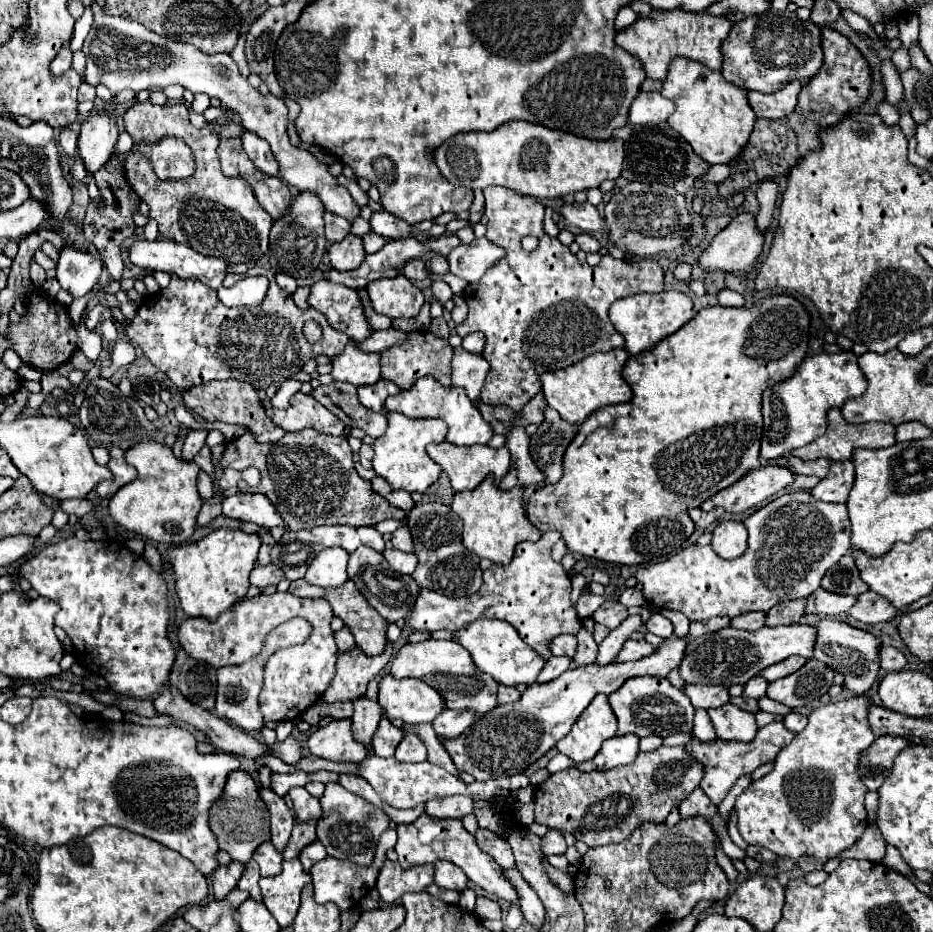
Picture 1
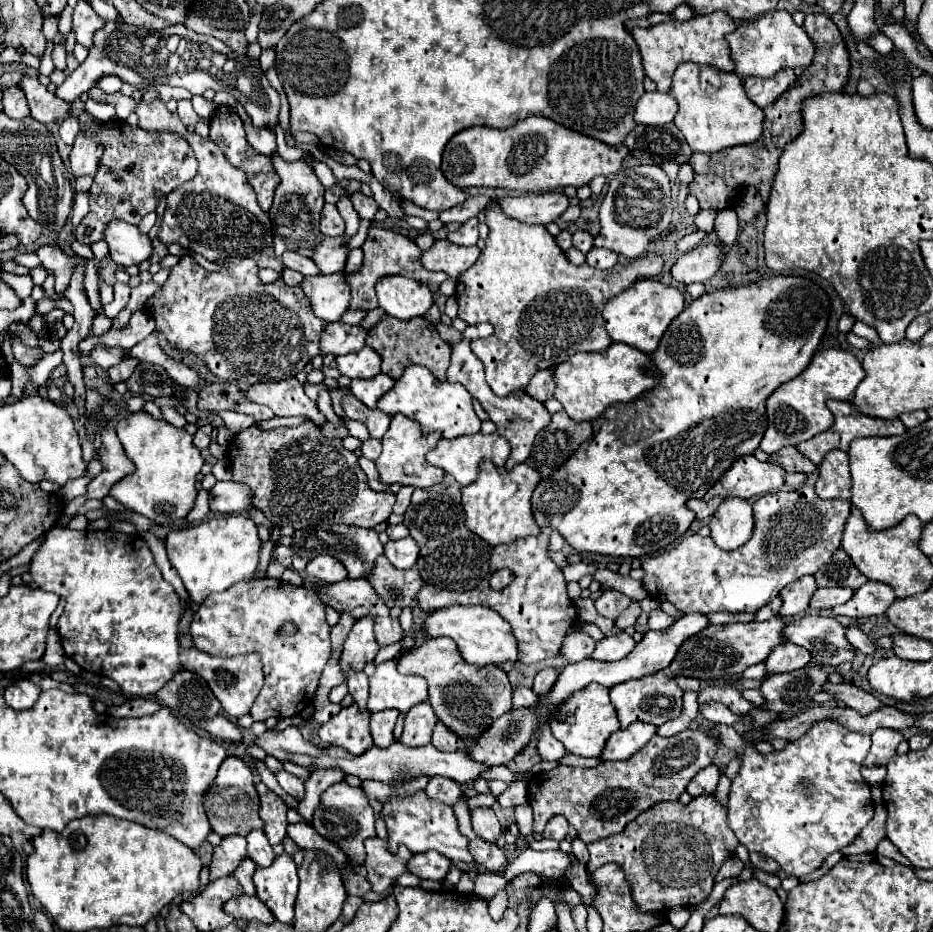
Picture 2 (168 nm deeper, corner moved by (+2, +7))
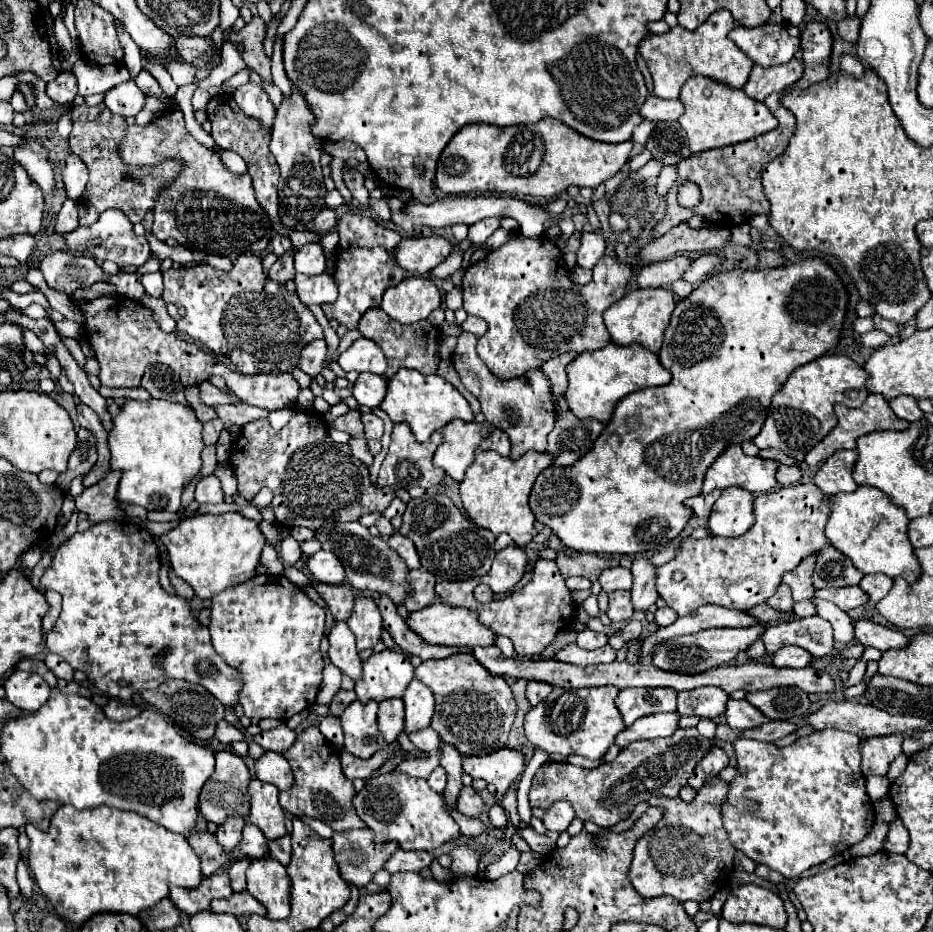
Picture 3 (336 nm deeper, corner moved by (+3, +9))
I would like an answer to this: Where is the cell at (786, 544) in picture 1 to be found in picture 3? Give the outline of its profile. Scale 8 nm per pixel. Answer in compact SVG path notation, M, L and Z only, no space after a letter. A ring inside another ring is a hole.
M796 484L796 486L782 486L768 494L758 494L754 498L754 528L740 538L684 538L676 556L656 568L656 590L666 600L666 604L678 612L678 616L692 614L702 604L718 604L732 610L750 610L762 602L766 602L782 582L784 572L794 570L804 558L816 556L822 548L830 544L824 534L828 516L830 516L830 498L820 492L816 484ZM676 572L682 574L682 580L676 580Z

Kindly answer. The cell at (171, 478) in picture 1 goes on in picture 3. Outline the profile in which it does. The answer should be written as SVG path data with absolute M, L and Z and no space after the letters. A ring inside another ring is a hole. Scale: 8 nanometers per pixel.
M128 400L122 406L122 412L114 418L114 432L108 434L108 446L112 454L110 468L122 470L122 478L118 484L118 500L138 504L146 510L178 512L184 486L196 478L202 466L200 460L200 452L204 448L202 424L198 422L194 410L184 408L182 404L172 404L164 400L150 400L150 402Z

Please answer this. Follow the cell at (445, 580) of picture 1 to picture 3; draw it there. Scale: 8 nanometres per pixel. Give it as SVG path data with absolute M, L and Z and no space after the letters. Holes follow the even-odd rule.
M424 494L408 502L400 534L410 538L418 550L422 568L438 580L472 580L486 576L494 560L494 534L474 526L444 494Z

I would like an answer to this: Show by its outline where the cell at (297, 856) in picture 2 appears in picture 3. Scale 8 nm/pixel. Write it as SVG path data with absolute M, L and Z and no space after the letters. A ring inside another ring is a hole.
M288 834L282 836L280 840L272 840L272 842L268 844L268 848L270 848L270 856L272 856L272 858L280 860L284 866L290 864L292 846L290 846L290 836L288 836Z

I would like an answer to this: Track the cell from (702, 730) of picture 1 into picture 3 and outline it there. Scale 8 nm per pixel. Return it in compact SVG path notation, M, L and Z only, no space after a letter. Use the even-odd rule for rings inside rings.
M818 730L798 738L786 748L776 748L758 740L734 742L738 766L722 804L722 820L730 842L750 856L756 864L766 864L784 878L800 878L812 866L818 866L838 852L848 850L872 830L874 808L866 794L866 778L860 770L860 738L842 730Z

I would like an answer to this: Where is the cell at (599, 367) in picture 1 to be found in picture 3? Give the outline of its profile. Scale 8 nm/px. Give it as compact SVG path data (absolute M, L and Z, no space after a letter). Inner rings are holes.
M608 344L600 350L582 352L566 366L568 390L564 398L568 400L568 406L574 416L608 422L614 406L624 396L648 386L664 386L670 382L670 372L662 368L658 362L660 362L658 354L652 354L638 344L632 346Z

